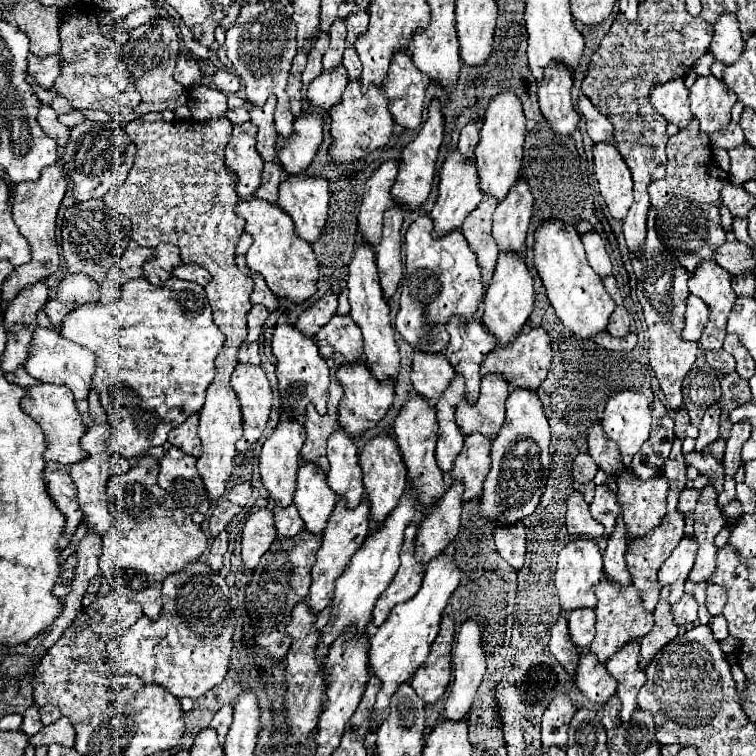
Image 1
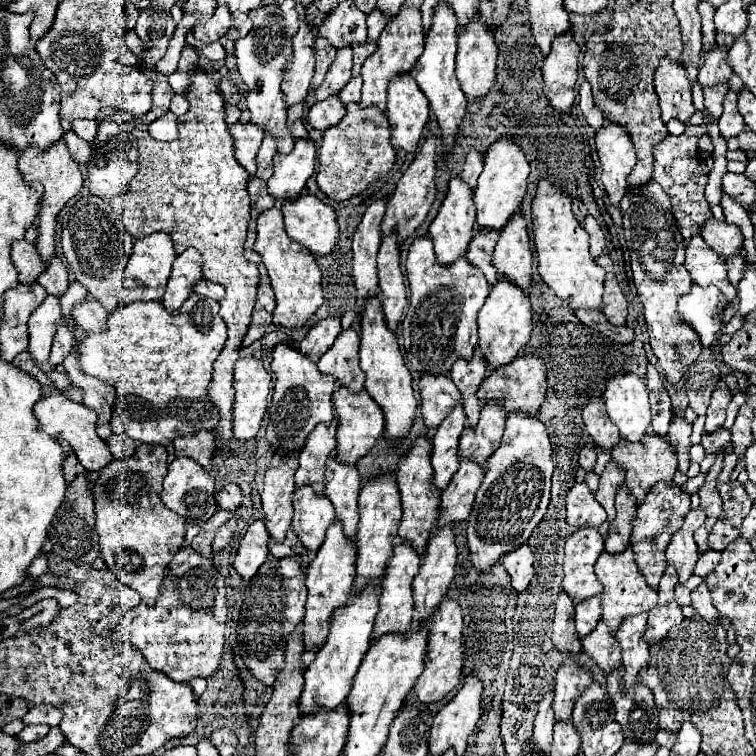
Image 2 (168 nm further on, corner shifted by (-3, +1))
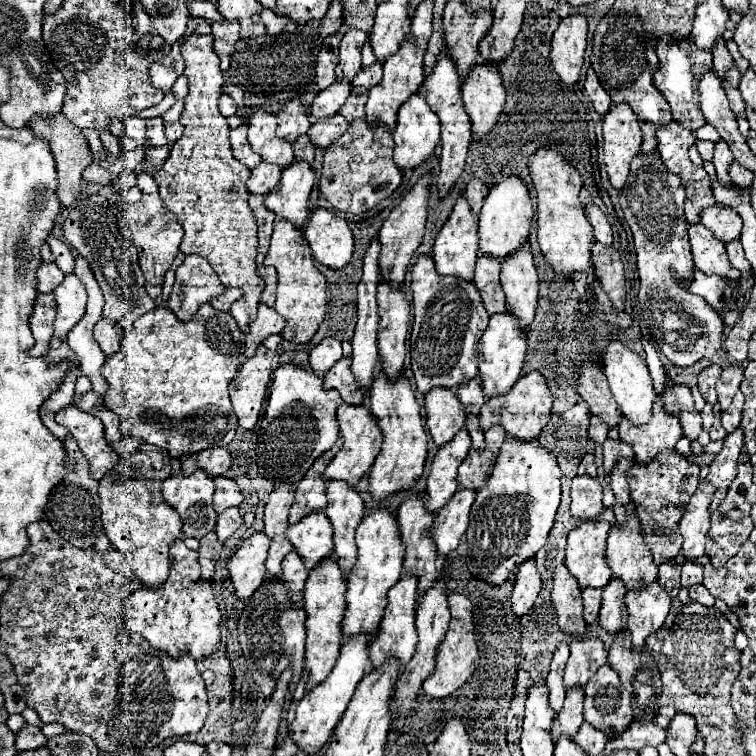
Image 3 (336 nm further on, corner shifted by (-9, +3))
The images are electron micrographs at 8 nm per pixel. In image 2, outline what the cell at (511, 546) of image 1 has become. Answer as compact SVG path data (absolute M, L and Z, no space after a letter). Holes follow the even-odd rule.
M521 544L519 548L511 550L509 554L501 556L501 564L511 576L511 584L517 592L525 590L533 578L533 552L529 544Z

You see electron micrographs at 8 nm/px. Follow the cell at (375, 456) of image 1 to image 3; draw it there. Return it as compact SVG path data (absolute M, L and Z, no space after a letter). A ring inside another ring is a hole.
M371 510L357 528L357 562L347 578L347 594L345 594L345 616L341 622L343 628L343 644L357 634L367 638L371 644L377 636L379 624L387 606L387 592L395 586L403 572L403 544L397 534L397 520L387 510Z

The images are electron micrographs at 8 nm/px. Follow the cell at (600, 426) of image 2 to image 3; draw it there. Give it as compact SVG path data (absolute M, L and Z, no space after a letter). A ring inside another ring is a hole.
M585 360L581 364L577 392L589 404L591 414L599 416L611 428L617 426L617 422L621 420L621 410L619 410L609 386L607 386L607 378L603 374L603 368L599 364L595 364L593 360Z

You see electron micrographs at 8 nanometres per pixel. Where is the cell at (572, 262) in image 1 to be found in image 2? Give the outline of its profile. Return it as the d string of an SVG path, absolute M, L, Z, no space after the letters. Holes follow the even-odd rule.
M547 180L539 182L533 200L533 240L537 250L537 270L541 280L571 308L601 310L603 308L603 280L605 270L595 264L589 254L589 236L579 226L571 212L571 200L563 196Z

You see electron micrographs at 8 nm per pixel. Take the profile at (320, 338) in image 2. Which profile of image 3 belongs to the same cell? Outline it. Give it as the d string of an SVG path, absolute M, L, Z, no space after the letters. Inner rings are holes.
M325 338L321 340L311 352L309 352L309 358L311 358L311 370L317 374L317 376L323 376L325 372L329 372L333 368L333 364L343 356L343 350L341 350L341 342L337 342L335 338Z

